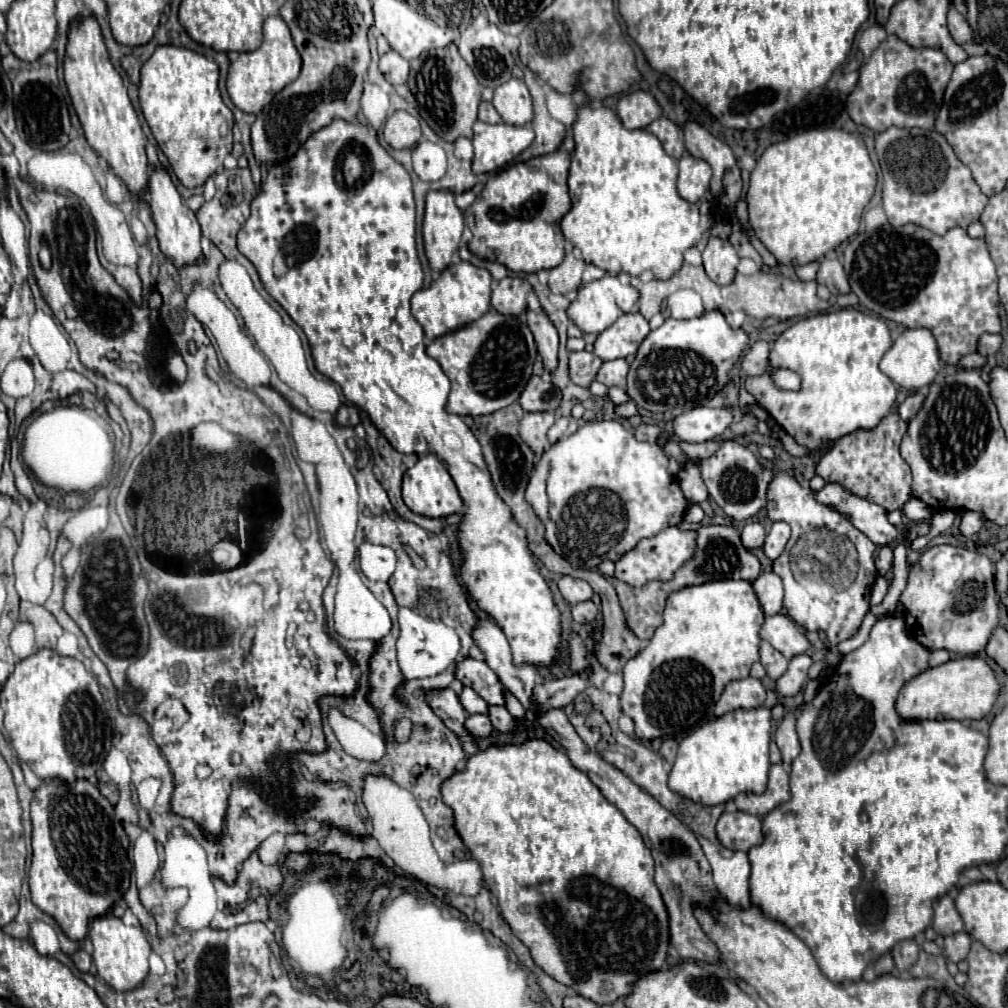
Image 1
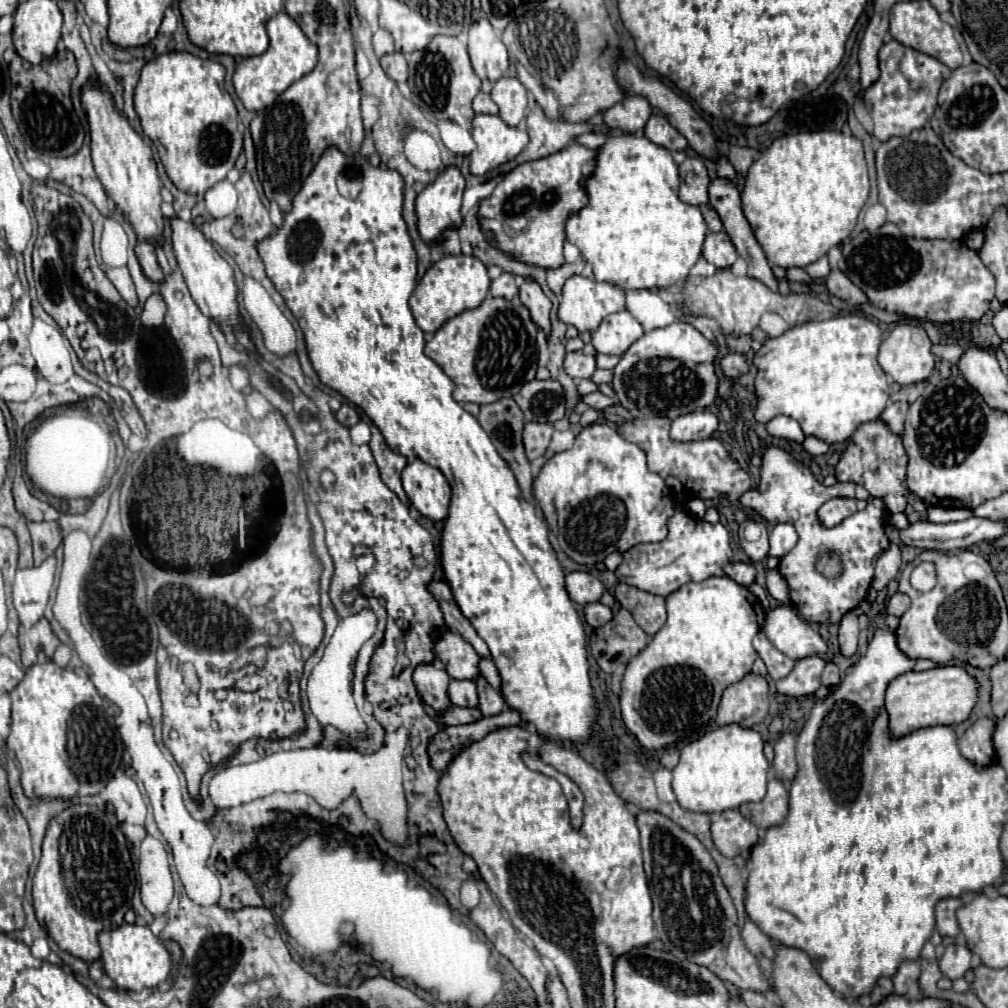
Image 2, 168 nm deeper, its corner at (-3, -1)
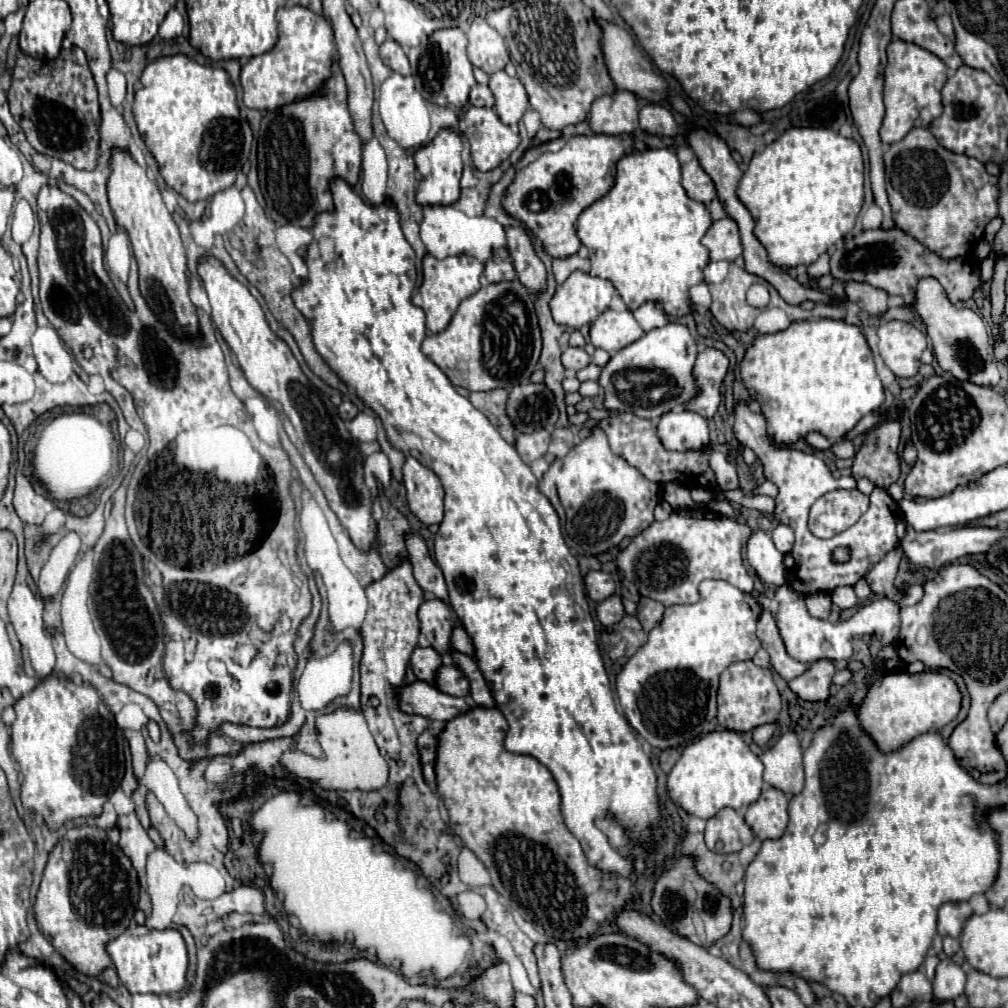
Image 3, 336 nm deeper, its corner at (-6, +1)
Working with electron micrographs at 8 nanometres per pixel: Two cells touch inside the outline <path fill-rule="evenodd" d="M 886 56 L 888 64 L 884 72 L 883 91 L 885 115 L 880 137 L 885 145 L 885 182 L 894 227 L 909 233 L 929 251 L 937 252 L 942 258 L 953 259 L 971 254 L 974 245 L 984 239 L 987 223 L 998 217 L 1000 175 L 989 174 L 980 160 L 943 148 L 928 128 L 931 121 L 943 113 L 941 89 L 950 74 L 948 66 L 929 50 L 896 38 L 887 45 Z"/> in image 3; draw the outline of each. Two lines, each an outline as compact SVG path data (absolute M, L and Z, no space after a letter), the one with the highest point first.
M892 39L892 42L887 45L886 56L888 64L886 64L884 72L883 91L885 115L880 128L880 137L882 143L888 146L903 140L912 128L929 127L931 121L943 113L941 89L945 81L948 80L950 71L948 66L935 54L929 52L929 50L924 50L924 48L920 48L917 44L904 42L901 39Z
M928 127L912 128L903 140L885 146L883 158L886 191L894 227L909 233L929 248L929 251L937 252L942 258L953 259L971 254L974 245L984 239L987 223L998 217L1000 175L989 174L980 160L943 148Z

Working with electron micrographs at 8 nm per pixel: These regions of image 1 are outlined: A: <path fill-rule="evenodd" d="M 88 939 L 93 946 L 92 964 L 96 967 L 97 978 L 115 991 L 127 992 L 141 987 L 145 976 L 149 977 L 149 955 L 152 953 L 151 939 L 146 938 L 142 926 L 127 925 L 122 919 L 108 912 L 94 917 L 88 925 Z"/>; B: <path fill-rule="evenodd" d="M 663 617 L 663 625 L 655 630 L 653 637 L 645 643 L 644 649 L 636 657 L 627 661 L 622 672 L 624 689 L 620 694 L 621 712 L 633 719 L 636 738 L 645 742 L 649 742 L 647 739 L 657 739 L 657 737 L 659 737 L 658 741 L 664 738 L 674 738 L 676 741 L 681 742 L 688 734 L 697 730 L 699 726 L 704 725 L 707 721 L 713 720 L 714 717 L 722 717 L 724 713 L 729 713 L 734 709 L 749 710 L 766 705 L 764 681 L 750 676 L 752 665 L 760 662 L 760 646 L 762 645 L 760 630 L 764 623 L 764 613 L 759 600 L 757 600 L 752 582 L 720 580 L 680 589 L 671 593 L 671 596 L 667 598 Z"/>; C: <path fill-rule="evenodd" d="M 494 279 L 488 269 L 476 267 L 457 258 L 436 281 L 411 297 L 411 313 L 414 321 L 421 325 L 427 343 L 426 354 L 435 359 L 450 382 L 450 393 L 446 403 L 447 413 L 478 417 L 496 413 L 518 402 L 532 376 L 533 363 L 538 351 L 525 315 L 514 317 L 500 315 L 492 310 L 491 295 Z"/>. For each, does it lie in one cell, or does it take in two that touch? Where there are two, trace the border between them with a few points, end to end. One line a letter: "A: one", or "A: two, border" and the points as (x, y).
A: one
B: two, border (749, 676), (731, 680), (723, 688), (720, 697), (713, 707), (712, 714), (714, 716)
C: two, border (492, 310), (485, 312), (462, 328), (437, 336), (429, 342)

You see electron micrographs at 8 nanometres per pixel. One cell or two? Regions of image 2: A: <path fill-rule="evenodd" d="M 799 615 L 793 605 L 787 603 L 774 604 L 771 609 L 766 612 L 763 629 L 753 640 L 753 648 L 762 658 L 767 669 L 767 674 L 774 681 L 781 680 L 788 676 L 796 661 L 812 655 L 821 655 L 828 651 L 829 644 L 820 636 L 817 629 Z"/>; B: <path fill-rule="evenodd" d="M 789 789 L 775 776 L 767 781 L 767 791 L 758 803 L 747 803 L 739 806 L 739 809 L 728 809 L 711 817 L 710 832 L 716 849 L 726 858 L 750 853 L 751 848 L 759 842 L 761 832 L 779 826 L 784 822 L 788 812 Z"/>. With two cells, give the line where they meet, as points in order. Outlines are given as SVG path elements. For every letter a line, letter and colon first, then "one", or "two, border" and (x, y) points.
A: two, border (762, 631), (778, 649), (795, 661)
B: two, border (739, 809), (741, 815), (749, 819), (760, 832)

